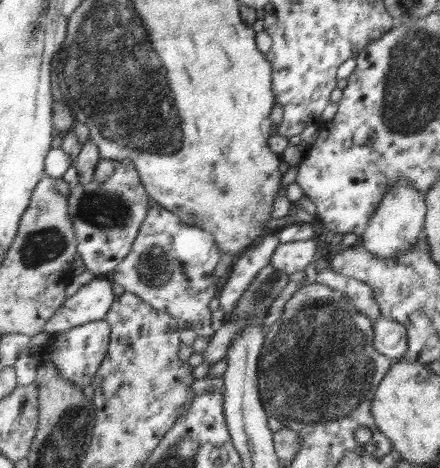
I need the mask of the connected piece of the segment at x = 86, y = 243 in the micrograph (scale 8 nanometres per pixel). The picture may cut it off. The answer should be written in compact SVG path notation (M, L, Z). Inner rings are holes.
M131 159L117 162L113 175L104 184L94 181L88 184L72 183L68 197L70 216L74 219L75 236L79 238L78 255L90 273L97 276L114 271L129 254L150 208L149 198Z

